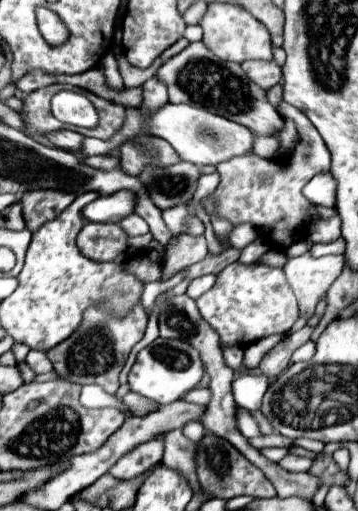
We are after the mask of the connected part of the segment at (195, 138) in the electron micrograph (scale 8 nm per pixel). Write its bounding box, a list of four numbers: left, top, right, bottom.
[83,104,255,166]

